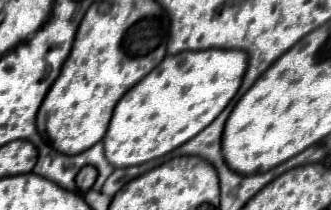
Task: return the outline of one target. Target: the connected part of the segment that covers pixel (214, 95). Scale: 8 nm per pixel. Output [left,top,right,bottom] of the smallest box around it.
[104,50,248,166]

